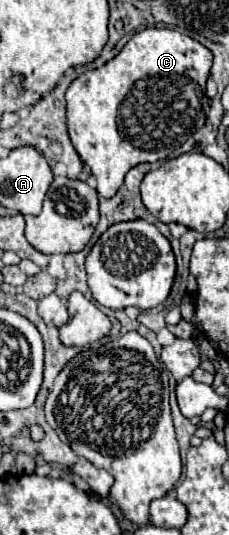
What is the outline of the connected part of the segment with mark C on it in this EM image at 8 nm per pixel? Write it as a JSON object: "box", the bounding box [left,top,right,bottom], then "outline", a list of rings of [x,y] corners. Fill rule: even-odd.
{"box":[65,27,213,197],"outline":[[[147,27],[135,33],[123,51],[107,65],[85,71],[71,83],[65,93],[67,131],[77,155],[97,179],[99,197],[113,197],[131,167],[169,159],[173,151],[179,151],[179,147],[205,125],[205,107],[209,105],[205,83],[211,73],[211,65],[213,53],[199,41],[175,29]]]}

